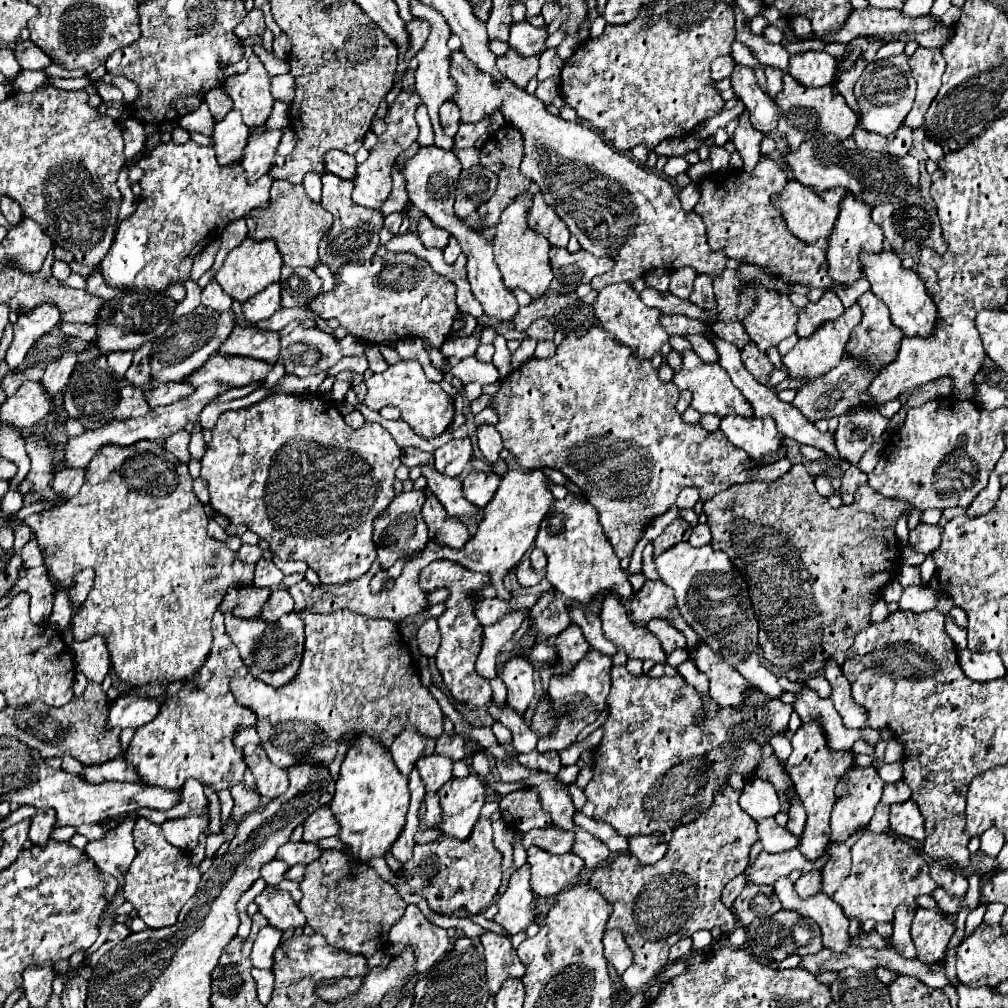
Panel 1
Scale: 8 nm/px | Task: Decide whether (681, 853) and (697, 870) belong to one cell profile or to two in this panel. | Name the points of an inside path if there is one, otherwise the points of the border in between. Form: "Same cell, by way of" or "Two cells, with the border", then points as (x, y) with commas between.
Same cell, by way of (693, 859)

